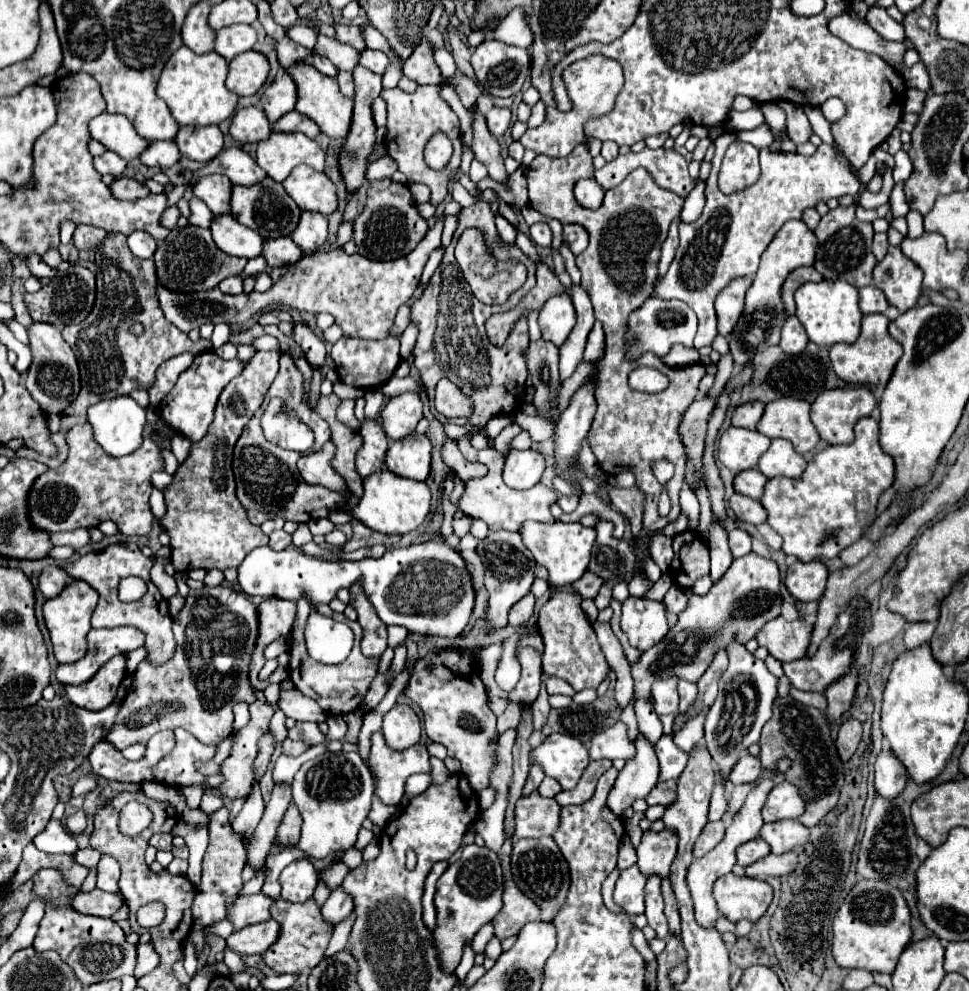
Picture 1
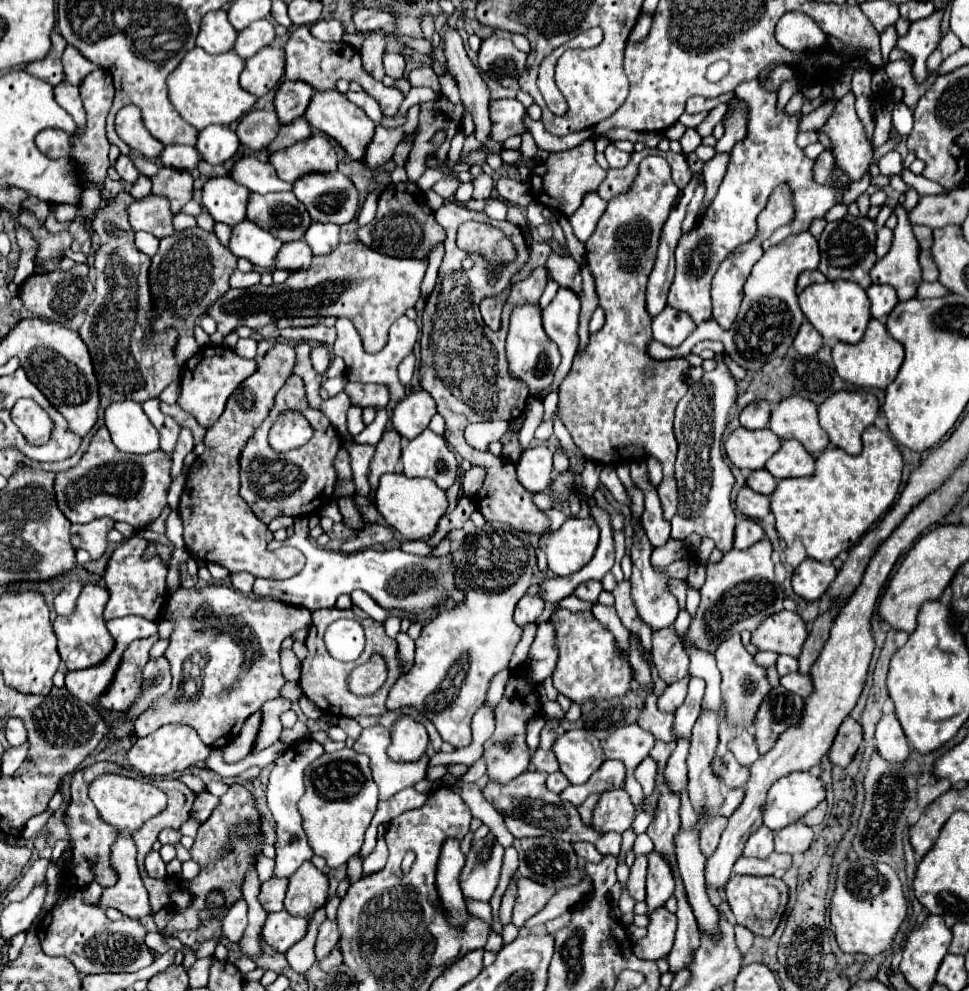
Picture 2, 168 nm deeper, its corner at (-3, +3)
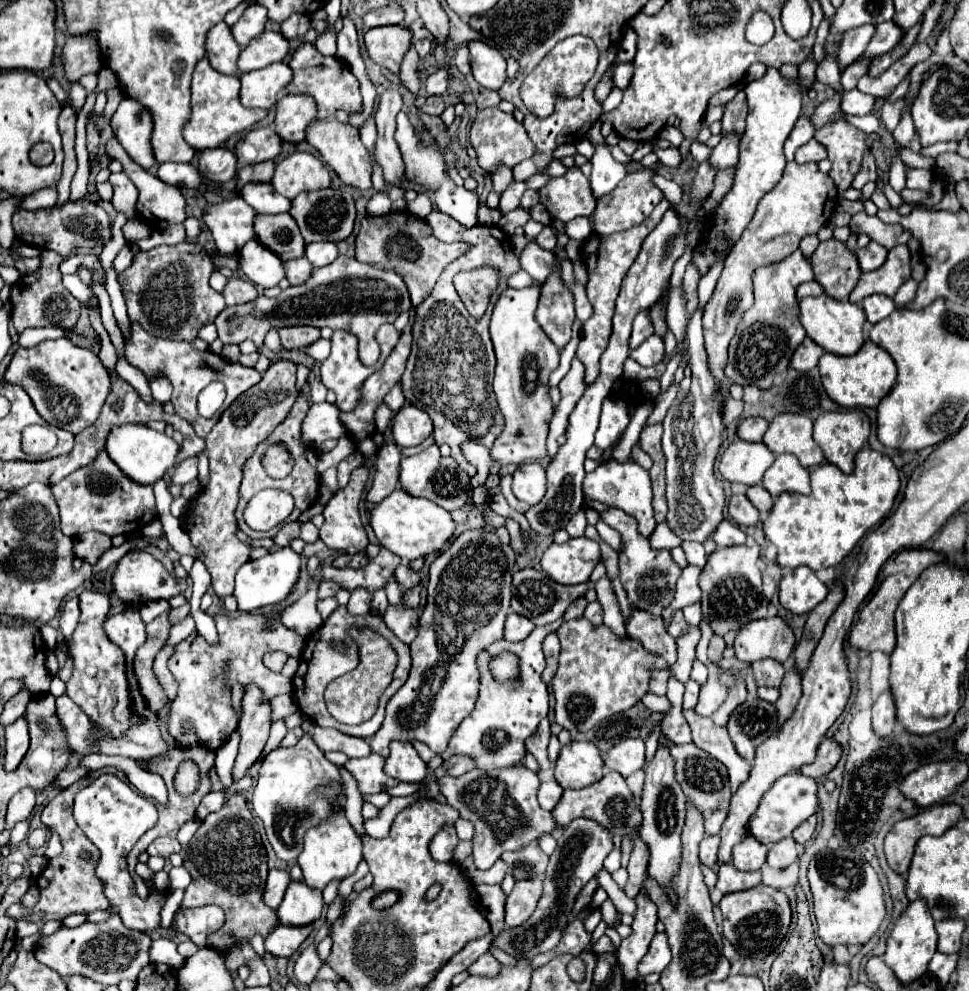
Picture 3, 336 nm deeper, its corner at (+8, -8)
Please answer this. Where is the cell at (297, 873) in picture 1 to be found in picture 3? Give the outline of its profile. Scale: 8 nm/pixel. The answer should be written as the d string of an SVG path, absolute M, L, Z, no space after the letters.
M292 881L286 889L284 901L278 907L282 925L310 925L322 915L322 893L308 887L304 881Z

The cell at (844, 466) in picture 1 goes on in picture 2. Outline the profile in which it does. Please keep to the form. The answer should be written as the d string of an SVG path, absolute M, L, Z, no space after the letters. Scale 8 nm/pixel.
M869 426L863 432L861 454L851 456L841 448L827 448L817 456L815 472L811 476L783 478L777 482L777 488L771 494L771 512L775 514L777 520L777 532L781 534L787 546L791 546L799 538L809 558L819 562L831 562L839 552L853 548L861 540L861 536L871 528L871 524L889 510L899 492L901 470L903 470L903 458L893 438L887 432Z

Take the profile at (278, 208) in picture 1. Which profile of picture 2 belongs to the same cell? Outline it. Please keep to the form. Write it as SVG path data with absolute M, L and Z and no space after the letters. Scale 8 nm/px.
M273 192L273 194L265 194L265 196L251 194L249 204L247 204L247 218L251 222L255 222L257 226L261 226L263 230L275 234L275 238L279 238L281 242L291 242L291 240L303 238L305 228L309 228L309 224L311 224L309 212L297 200L297 196L293 196L293 192Z

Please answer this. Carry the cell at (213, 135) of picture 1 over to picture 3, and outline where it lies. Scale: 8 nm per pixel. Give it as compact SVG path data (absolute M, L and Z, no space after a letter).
M218 147L218 151L202 151L200 173L212 183L226 183L238 173L238 159L226 147Z

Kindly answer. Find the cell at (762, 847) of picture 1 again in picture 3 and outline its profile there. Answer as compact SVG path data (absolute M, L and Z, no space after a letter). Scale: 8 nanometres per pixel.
M748 835L744 841L740 841L734 847L734 853L732 853L734 867L740 871L758 871L766 861L766 853L768 853L768 847L758 839L754 839L752 835Z

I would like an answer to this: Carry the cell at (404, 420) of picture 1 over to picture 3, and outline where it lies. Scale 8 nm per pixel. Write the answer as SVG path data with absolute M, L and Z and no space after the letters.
M404 405L392 425L392 435L396 445L400 447L414 447L420 445L426 437L432 435L432 419L414 405Z

